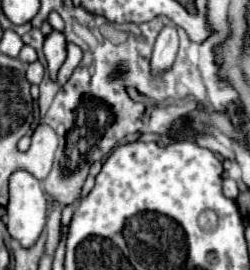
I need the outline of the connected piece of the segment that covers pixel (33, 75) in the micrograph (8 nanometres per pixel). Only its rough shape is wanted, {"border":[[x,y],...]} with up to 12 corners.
{"border":[[38,61],[26,69],[26,79],[38,85],[44,77],[44,67]]}

